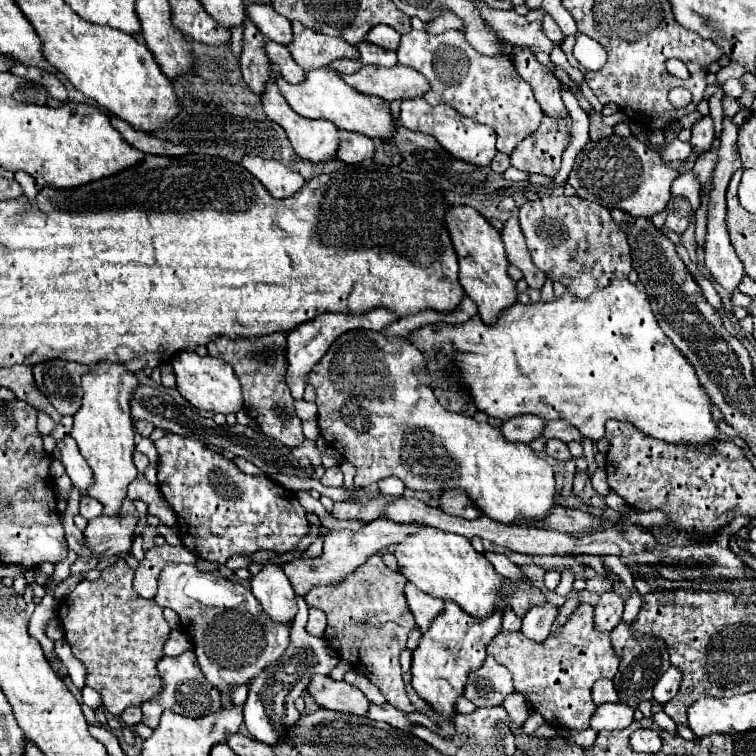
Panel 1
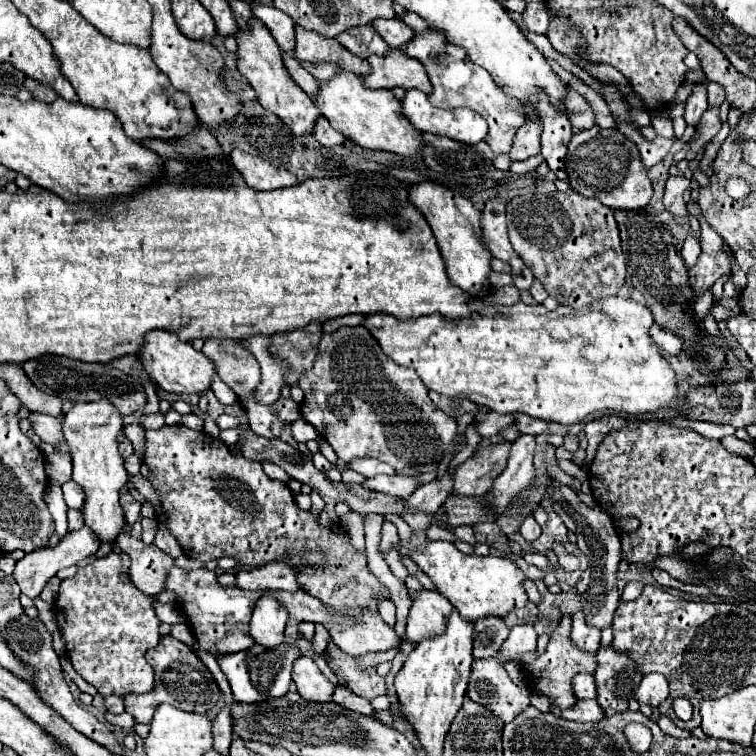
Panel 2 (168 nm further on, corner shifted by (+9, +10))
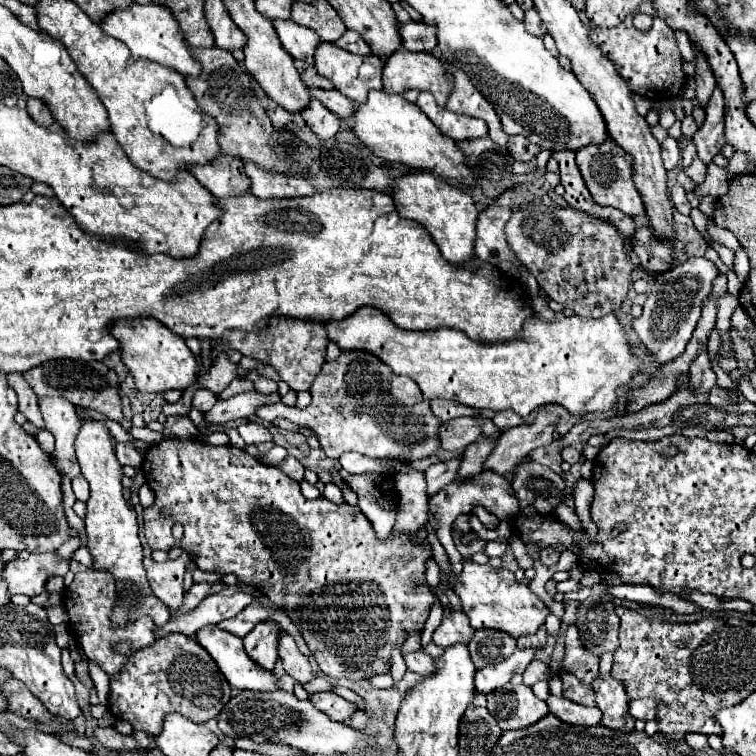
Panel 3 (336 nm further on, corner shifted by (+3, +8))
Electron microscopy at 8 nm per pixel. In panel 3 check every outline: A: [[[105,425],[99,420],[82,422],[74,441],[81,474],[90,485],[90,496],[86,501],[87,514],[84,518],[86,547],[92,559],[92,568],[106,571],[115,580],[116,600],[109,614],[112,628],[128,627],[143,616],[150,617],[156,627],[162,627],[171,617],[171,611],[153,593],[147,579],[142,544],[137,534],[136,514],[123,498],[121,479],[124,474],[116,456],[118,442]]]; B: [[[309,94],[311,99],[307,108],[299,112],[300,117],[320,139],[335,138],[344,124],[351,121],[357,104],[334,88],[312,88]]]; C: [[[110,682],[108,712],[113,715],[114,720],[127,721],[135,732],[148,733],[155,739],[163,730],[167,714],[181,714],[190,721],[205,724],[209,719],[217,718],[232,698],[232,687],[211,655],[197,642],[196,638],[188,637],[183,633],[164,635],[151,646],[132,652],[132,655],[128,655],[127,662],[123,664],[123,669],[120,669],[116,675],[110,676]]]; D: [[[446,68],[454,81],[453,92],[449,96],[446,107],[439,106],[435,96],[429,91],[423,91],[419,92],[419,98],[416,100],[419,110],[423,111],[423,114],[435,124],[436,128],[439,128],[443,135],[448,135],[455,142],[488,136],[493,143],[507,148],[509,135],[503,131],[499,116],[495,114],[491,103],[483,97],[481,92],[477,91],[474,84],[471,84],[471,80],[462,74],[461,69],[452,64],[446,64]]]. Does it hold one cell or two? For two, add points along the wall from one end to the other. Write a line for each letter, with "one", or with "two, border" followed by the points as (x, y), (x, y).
A: one
B: two, border (311, 98), (314, 97), (320, 100), (343, 124)
C: one
D: two, border (445, 107), (453, 112), (480, 118), (486, 125), (488, 135)

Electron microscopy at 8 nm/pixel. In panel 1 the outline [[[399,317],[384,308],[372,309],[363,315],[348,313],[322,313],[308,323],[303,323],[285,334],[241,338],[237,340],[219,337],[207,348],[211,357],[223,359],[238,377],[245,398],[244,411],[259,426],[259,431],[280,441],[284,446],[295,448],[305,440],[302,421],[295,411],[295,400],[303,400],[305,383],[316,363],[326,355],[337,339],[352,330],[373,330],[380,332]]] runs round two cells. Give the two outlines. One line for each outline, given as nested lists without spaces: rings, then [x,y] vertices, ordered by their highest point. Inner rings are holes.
[[[384,308],[372,309],[372,311],[363,313],[363,315],[350,315],[348,313],[322,313],[308,323],[303,323],[287,333],[286,336],[286,383],[289,384],[290,394],[293,399],[303,400],[305,393],[305,383],[316,363],[326,355],[329,348],[337,339],[352,330],[373,330],[380,332],[384,327],[392,324],[399,317],[393,311],[387,311]]]
[[[282,332],[260,337],[241,338],[237,340],[219,337],[211,341],[207,348],[211,357],[223,359],[238,377],[245,398],[244,411],[259,426],[259,431],[280,441],[284,446],[295,448],[305,440],[302,421],[295,411],[295,399],[290,394],[286,383],[286,336]]]

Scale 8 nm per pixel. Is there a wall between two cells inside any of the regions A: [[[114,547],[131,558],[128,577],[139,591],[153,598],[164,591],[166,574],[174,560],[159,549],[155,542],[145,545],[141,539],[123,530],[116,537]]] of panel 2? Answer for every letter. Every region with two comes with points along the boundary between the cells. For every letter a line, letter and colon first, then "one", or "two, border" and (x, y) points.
A: one

